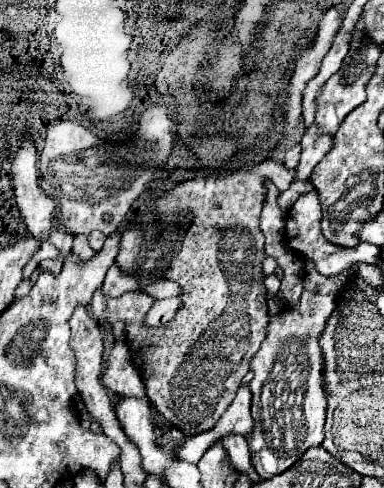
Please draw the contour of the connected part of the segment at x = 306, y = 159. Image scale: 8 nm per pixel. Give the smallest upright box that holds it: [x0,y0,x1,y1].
[293,125,331,181]

